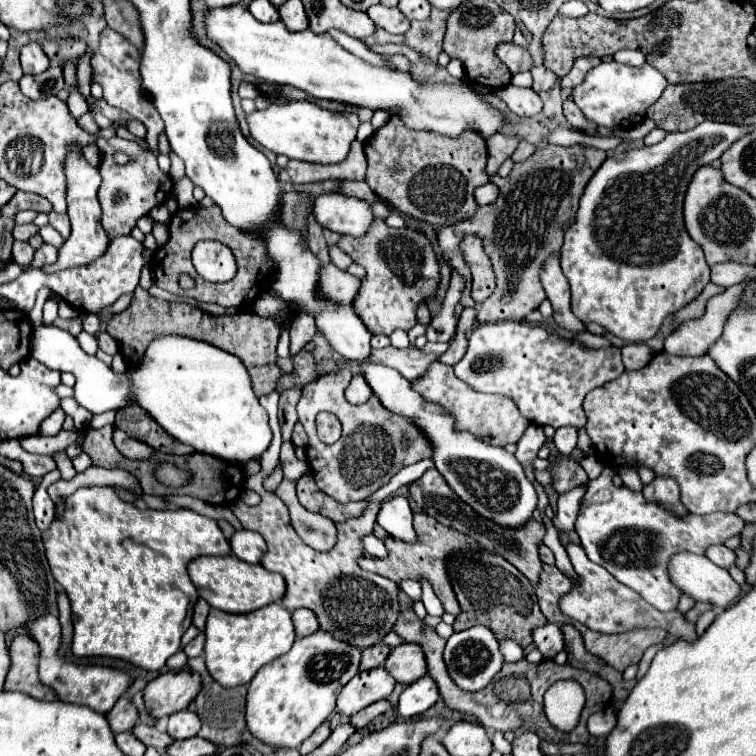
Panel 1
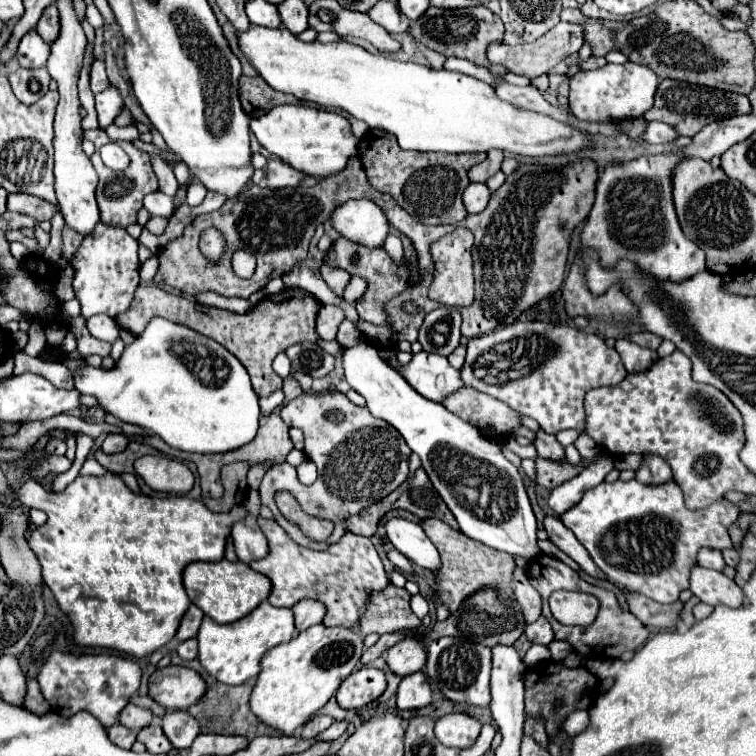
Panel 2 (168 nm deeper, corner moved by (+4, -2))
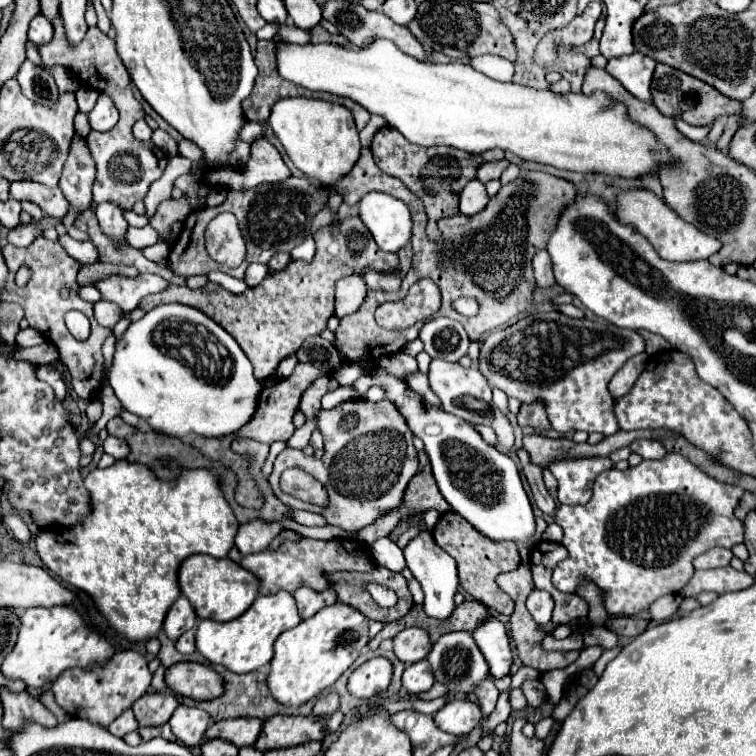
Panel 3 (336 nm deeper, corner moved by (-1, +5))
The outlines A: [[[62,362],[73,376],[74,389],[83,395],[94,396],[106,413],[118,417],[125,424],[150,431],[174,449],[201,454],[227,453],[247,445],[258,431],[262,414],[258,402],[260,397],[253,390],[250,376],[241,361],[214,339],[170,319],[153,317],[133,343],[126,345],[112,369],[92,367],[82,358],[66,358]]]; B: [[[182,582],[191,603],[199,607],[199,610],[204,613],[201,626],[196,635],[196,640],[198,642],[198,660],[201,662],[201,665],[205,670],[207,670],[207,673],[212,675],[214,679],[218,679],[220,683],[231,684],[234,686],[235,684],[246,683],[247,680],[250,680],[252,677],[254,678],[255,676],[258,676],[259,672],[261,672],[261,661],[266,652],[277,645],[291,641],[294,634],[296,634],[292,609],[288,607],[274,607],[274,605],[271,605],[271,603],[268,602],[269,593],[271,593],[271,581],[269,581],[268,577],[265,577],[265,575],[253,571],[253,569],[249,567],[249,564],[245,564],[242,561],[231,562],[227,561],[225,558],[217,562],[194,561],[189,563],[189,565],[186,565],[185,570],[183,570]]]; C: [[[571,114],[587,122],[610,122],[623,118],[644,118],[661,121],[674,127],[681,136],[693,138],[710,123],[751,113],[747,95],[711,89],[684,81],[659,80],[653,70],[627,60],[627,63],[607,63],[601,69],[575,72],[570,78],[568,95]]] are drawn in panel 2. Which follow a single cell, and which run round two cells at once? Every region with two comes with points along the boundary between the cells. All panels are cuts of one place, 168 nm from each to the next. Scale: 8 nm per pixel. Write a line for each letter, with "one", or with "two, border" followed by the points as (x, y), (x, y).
A: one
B: two, border (267, 600), (263, 600), (246, 615), (232, 622), (221, 624), (209, 616), (204, 616)
C: two, border (660, 80), (654, 92), (653, 103), (642, 115), (643, 117)

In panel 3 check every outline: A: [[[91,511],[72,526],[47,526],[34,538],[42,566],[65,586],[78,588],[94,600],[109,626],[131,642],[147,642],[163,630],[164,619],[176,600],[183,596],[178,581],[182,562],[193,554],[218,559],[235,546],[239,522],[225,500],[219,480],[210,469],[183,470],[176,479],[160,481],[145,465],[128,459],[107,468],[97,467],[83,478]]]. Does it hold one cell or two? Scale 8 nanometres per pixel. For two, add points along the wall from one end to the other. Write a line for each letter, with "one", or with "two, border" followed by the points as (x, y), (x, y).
A: one

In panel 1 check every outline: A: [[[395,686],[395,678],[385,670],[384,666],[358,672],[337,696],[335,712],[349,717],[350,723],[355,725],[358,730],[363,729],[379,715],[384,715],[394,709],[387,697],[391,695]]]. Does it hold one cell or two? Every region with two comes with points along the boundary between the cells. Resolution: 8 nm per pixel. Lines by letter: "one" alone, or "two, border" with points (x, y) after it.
A: two, border (386, 699), (380, 698), (371, 702), (350, 718)

